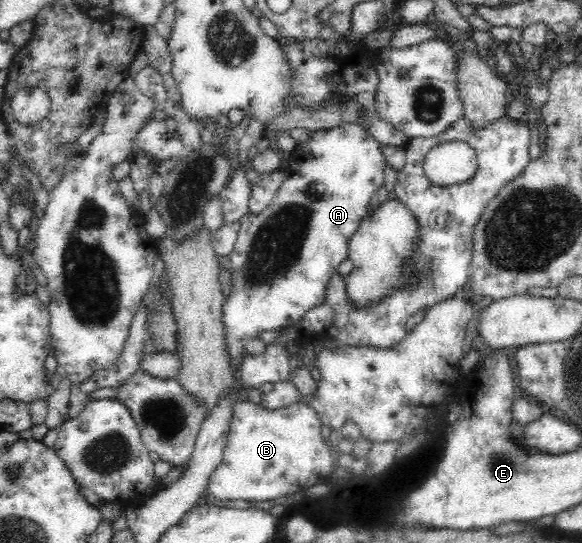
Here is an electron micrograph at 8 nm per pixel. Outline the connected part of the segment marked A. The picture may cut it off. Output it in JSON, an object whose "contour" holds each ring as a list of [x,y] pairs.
{"contour":[[[346,123],[342,126],[320,129],[314,131],[306,138],[306,141],[296,144],[294,149],[289,151],[288,163],[285,168],[287,174],[282,186],[277,190],[272,203],[259,214],[248,212],[242,219],[240,231],[238,232],[236,245],[229,253],[229,268],[231,275],[230,293],[224,296],[222,303],[222,326],[224,333],[224,342],[226,342],[226,352],[230,356],[230,368],[237,374],[237,370],[243,357],[247,355],[243,342],[248,339],[259,338],[266,331],[282,331],[283,329],[291,328],[292,324],[302,323],[304,314],[311,310],[312,307],[321,306],[327,298],[327,285],[330,278],[334,274],[344,271],[348,264],[348,248],[349,239],[357,232],[360,222],[365,218],[368,209],[368,204],[376,191],[380,191],[384,187],[384,156],[380,150],[380,143],[376,141],[372,134],[366,132],[360,125],[356,123]]]}

